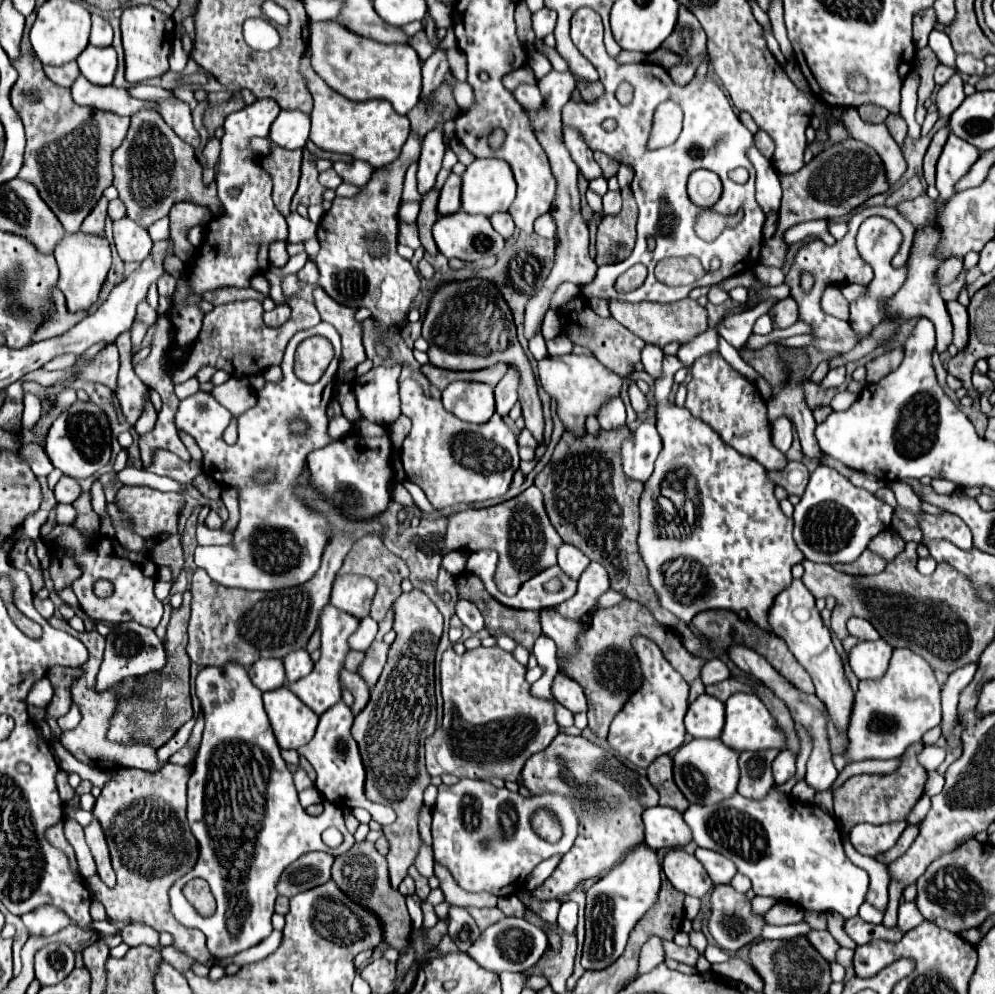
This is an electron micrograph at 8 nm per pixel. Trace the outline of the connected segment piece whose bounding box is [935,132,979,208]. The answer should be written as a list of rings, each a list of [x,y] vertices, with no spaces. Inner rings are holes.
[[[953,132],[949,134],[943,154],[937,162],[937,184],[939,184],[939,198],[935,200],[937,208],[957,194],[955,184],[969,172],[977,158],[979,158],[977,148],[973,148],[969,142],[961,140]]]

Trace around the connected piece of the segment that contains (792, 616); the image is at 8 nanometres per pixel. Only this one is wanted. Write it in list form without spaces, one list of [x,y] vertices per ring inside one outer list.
[[[793,580],[791,586],[785,588],[775,598],[773,606],[769,608],[769,624],[771,624],[773,632],[787,642],[789,650],[799,660],[799,664],[811,674],[817,696],[829,708],[829,714],[831,714],[833,722],[837,724],[837,728],[847,730],[847,720],[849,720],[851,704],[853,704],[853,690],[843,674],[843,662],[841,662],[841,656],[837,654],[837,650],[831,642],[829,628],[825,628],[825,624],[819,616],[819,610],[815,606],[815,598],[805,588],[805,584],[801,580]]]

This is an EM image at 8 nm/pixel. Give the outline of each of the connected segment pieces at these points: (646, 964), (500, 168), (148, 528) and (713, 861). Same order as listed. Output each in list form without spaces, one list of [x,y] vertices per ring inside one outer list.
[[[653,938],[653,940],[647,940],[647,946],[643,946],[643,952],[641,952],[641,958],[639,958],[639,974],[645,974],[649,970],[653,970],[657,964],[663,962],[663,950],[659,938]]]
[[[477,158],[463,172],[463,188],[461,188],[461,208],[469,214],[491,216],[495,212],[507,212],[511,202],[515,200],[515,178],[505,160],[499,158]]]
[[[123,486],[115,504],[133,518],[135,532],[143,538],[177,534],[177,516],[183,508],[181,494],[159,492],[149,486]]]
[[[697,848],[695,858],[705,866],[707,874],[711,876],[711,880],[715,884],[729,884],[731,878],[735,876],[735,864],[731,864],[731,860],[727,860],[723,854],[713,852],[713,850],[703,850]]]

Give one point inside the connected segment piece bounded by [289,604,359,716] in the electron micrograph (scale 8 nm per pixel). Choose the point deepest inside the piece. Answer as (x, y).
(320, 690)

